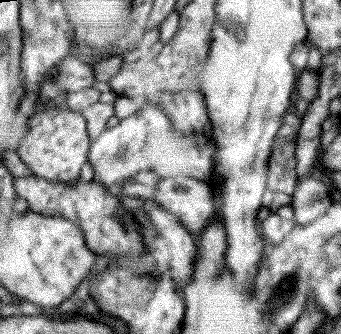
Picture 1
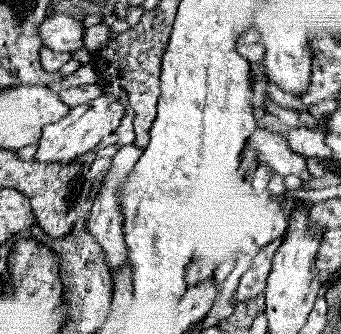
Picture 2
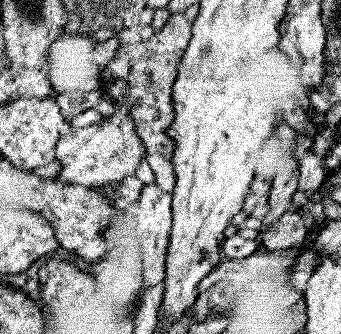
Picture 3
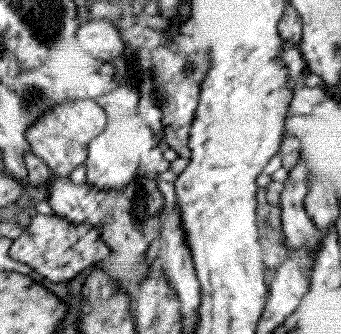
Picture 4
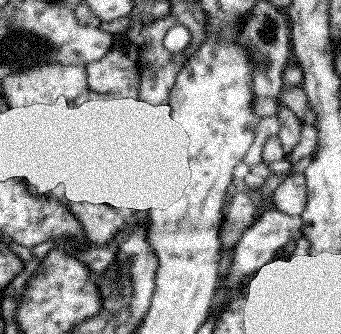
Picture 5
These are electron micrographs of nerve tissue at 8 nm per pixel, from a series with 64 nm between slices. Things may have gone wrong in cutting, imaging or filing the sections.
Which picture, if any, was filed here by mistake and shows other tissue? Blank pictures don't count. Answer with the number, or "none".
none

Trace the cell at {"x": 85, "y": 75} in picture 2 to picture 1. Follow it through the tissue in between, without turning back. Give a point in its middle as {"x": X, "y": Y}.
{"x": 98, "y": 114}

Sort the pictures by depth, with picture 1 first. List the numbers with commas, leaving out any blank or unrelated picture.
1, 3, 2, 4, 5

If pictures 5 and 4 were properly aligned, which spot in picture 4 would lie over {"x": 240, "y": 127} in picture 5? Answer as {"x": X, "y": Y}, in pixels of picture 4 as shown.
{"x": 257, "y": 140}

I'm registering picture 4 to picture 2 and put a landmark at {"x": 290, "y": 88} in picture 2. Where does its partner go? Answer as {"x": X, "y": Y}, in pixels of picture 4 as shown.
{"x": 326, "y": 65}

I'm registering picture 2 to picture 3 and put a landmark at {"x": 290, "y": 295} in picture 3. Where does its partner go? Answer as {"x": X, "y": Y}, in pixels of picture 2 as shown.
{"x": 252, "y": 289}

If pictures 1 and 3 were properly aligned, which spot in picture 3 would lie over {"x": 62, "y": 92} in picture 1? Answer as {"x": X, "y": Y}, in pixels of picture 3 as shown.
{"x": 36, "y": 70}

